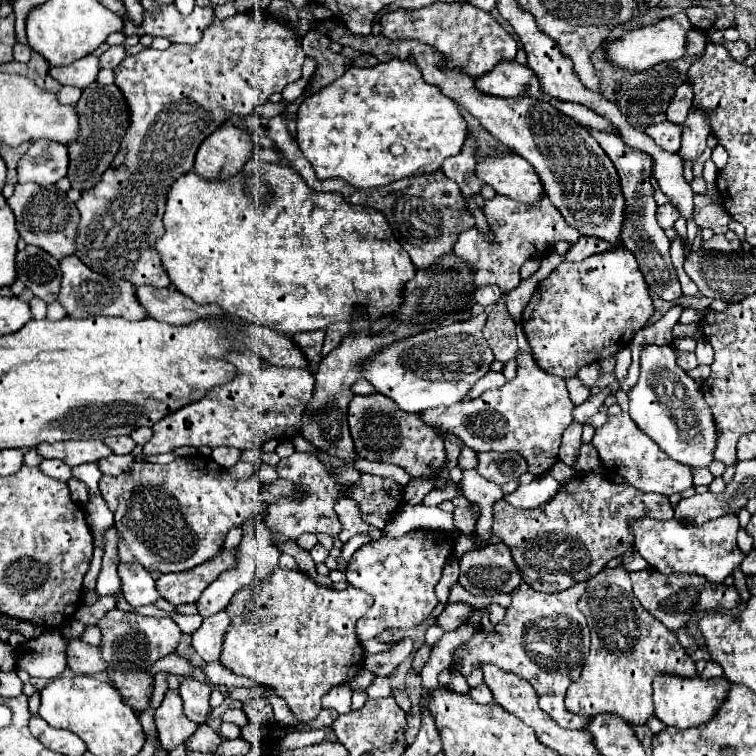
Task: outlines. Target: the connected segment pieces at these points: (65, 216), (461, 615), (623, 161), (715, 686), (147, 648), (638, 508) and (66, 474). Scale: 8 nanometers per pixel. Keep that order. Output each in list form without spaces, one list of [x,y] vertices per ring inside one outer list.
[[[34,182],[14,184],[14,194],[8,200],[8,204],[16,216],[18,234],[26,244],[34,244],[58,260],[76,252],[74,236],[76,236],[76,226],[78,226],[78,210],[74,202],[68,200],[66,192],[58,190],[58,186],[44,188]]]
[[[446,604],[446,608],[442,610],[442,614],[436,618],[436,624],[438,624],[442,630],[450,632],[450,630],[458,628],[460,622],[466,620],[466,616],[470,614],[470,610],[472,610],[472,608],[470,608],[468,604]]]
[[[582,126],[582,128],[588,130],[590,136],[594,136],[598,140],[598,144],[610,156],[610,160],[614,162],[614,166],[620,174],[622,192],[626,198],[626,220],[624,220],[624,228],[622,228],[624,248],[628,248],[636,256],[640,270],[654,294],[658,294],[666,302],[678,300],[682,296],[682,290],[680,290],[680,282],[678,282],[676,270],[670,260],[670,240],[666,238],[664,230],[656,222],[656,202],[652,198],[654,192],[652,192],[652,184],[650,184],[652,158],[638,150],[630,150],[628,146],[622,144],[622,140],[616,134],[602,134],[600,130],[590,130],[590,126]]]
[[[660,674],[654,678],[654,710],[656,718],[660,718],[668,726],[676,728],[692,728],[702,726],[714,718],[722,702],[728,698],[728,682],[724,678],[704,680],[700,676],[694,678],[676,678],[670,674]]]
[[[118,608],[110,610],[100,622],[98,628],[102,630],[102,658],[106,658],[106,674],[110,684],[120,692],[122,700],[136,712],[144,712],[150,704],[152,688],[154,688],[154,674],[148,672],[148,668],[172,654],[180,642],[182,632],[178,630],[176,622],[172,618],[150,618],[140,614],[126,614]]]
[[[578,474],[568,484],[560,486],[558,494],[550,498],[550,502],[532,510],[518,510],[508,502],[498,500],[494,504],[492,536],[510,548],[522,574],[522,582],[538,592],[560,592],[586,582],[614,556],[622,556],[632,550],[632,520],[670,520],[672,516],[674,510],[668,496],[648,494],[626,484],[614,484],[600,474]]]
[[[44,460],[40,466],[38,466],[44,474],[52,476],[52,478],[58,478],[58,480],[70,480],[72,478],[72,472],[70,468],[64,464],[64,462],[58,462],[58,460]]]

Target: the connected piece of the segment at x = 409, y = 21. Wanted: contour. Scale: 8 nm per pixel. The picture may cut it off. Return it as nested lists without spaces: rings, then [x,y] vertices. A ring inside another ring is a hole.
[[[434,2],[420,10],[394,10],[382,16],[380,20],[382,36],[390,40],[418,40],[436,48],[444,56],[442,68],[458,68],[472,78],[480,78],[490,72],[502,60],[516,58],[516,40],[488,14],[468,2],[440,4]]]

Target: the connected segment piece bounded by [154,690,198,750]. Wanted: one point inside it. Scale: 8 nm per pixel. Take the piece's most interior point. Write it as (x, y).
(173, 727)

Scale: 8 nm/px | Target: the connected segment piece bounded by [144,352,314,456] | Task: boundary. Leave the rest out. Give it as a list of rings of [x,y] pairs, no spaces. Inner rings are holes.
[[[228,352],[226,360],[236,366],[238,374],[234,380],[230,380],[224,386],[214,386],[208,390],[208,396],[202,400],[184,406],[182,410],[176,410],[174,414],[168,414],[160,422],[152,426],[152,440],[144,444],[144,456],[150,454],[162,454],[172,452],[178,446],[234,446],[238,450],[258,450],[268,440],[284,440],[300,432],[300,416],[304,412],[306,402],[312,398],[314,388],[314,376],[308,370],[290,370],[290,368],[278,368],[272,364],[264,364],[256,354],[252,352]]]

